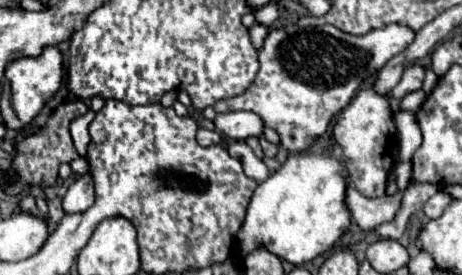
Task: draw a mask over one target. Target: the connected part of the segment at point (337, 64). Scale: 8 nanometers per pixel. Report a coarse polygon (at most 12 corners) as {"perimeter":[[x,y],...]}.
{"perimeter":[[401,24],[271,30],[249,110],[289,152],[307,150],[385,62]]}

